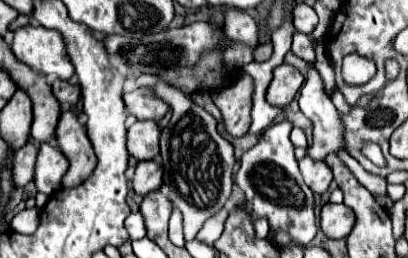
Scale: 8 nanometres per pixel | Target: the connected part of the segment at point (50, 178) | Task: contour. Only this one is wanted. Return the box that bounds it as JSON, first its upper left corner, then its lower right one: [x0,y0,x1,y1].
[34,143,68,195]

